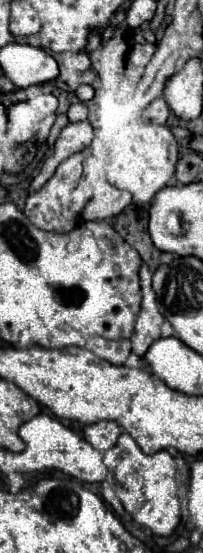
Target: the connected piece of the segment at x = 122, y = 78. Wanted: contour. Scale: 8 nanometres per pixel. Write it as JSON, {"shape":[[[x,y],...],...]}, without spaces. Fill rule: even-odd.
{"shape":[[[112,38],[102,44],[98,50],[90,52],[92,68],[101,80],[101,92],[96,92],[92,100],[84,102],[88,108],[88,121],[93,129],[91,144],[80,152],[88,152],[88,160],[84,164],[84,176],[92,184],[92,198],[98,194],[98,188],[104,184],[104,194],[108,194],[110,186],[120,190],[128,190],[132,194],[132,204],[142,208],[148,204],[158,190],[170,184],[170,178],[176,172],[178,162],[178,146],[168,126],[152,126],[148,122],[140,122],[140,126],[131,126],[132,117],[138,118],[144,112],[136,112],[134,90],[138,80],[144,74],[146,64],[154,54],[152,44],[136,44],[120,38]],[[104,62],[104,68],[102,68]],[[102,148],[108,150],[108,164],[102,160]]]}

